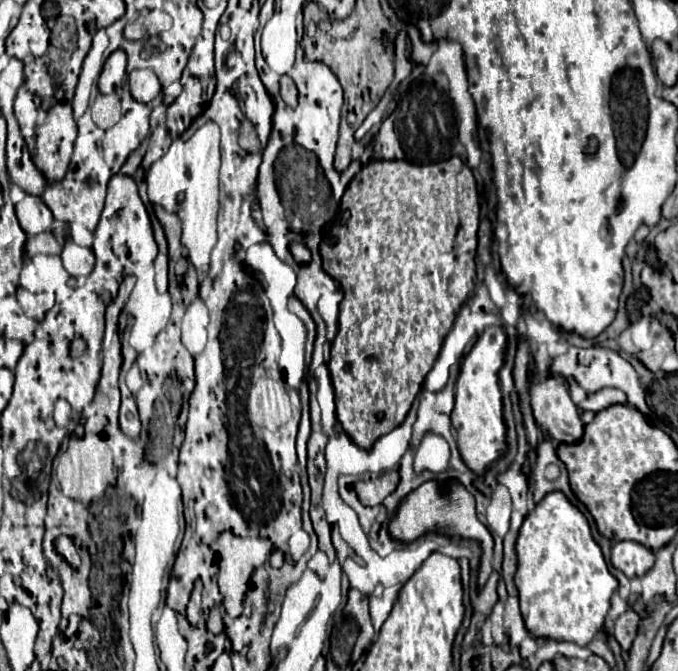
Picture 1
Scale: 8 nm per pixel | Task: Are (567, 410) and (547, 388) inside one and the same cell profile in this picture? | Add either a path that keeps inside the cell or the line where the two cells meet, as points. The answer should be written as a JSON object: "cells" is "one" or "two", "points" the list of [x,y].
{"cells":"one","points":[[559,410]]}

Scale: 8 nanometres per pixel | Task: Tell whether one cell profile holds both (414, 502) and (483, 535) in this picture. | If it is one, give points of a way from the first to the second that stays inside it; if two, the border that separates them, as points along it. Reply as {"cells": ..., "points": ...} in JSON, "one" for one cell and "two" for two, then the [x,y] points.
{"cells":"one","points":[[477,527]]}

